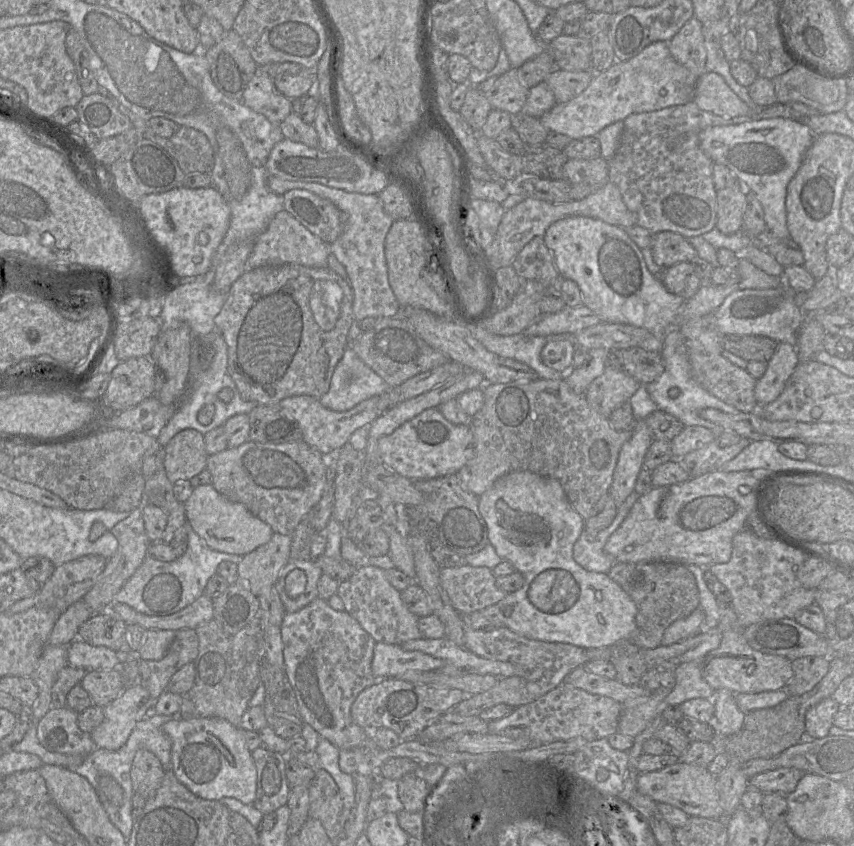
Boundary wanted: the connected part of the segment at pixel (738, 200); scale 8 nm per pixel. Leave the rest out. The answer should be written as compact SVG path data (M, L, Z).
M739 182L716 191L716 228L723 234L731 235L742 229L746 192Z

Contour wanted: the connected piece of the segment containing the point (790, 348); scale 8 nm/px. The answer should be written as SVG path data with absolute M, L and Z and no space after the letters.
M778 343L772 358L767 362L765 374L756 379L754 395L758 406L764 406L776 400L800 362L796 346Z

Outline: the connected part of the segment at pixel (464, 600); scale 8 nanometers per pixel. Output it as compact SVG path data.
M487 567L443 568L440 580L453 608L461 615L482 611L507 595L497 586L496 576Z

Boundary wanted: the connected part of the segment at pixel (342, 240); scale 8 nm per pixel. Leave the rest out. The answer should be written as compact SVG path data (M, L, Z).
M274 175L268 176L267 186L279 195L292 189L308 190L330 200L344 213L343 231L330 244L330 251L347 272L348 283L353 291L355 321L362 321L367 317L388 318L400 314L401 306L390 286L385 258L385 238L394 220L385 212L378 194L347 192L320 183L284 180Z

